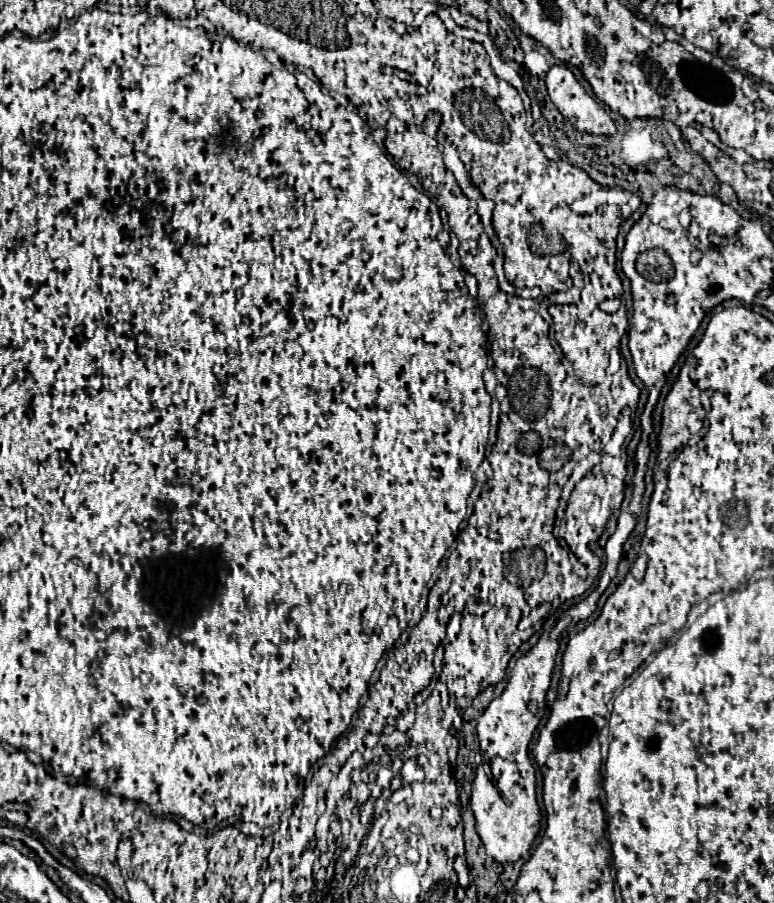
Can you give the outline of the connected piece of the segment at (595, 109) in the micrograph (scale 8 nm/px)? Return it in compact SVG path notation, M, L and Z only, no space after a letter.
M551 66L545 78L547 92L557 110L579 130L589 134L615 134L605 108L577 82L567 66Z

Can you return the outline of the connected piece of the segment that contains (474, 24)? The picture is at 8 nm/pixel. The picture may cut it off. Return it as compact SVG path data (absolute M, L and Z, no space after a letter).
M450 7L450 14L455 22L462 27L477 29L479 21L471 15L462 14L457 8Z

